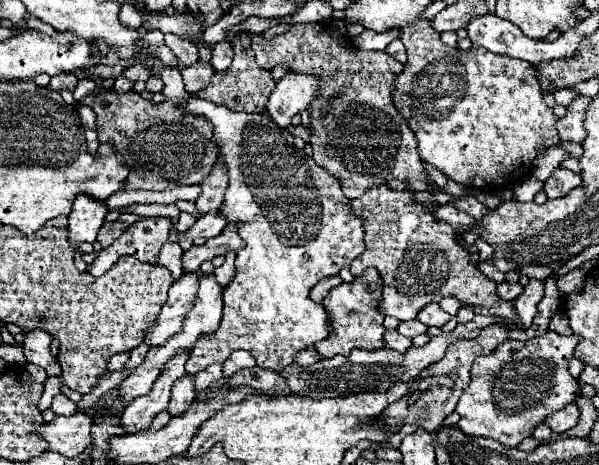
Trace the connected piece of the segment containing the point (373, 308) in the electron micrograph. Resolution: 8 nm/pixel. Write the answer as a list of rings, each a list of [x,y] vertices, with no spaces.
[[[365,269],[351,283],[337,285],[329,293],[329,297],[323,299],[323,307],[329,315],[331,337],[313,345],[323,359],[329,359],[329,357],[335,357],[335,355],[347,357],[351,353],[351,349],[355,349],[355,347],[367,349],[367,351],[375,351],[375,349],[385,347],[385,341],[383,341],[383,333],[385,333],[383,319],[385,317],[379,313],[381,289],[383,289],[383,281],[381,281],[381,275],[377,273],[377,269]]]

